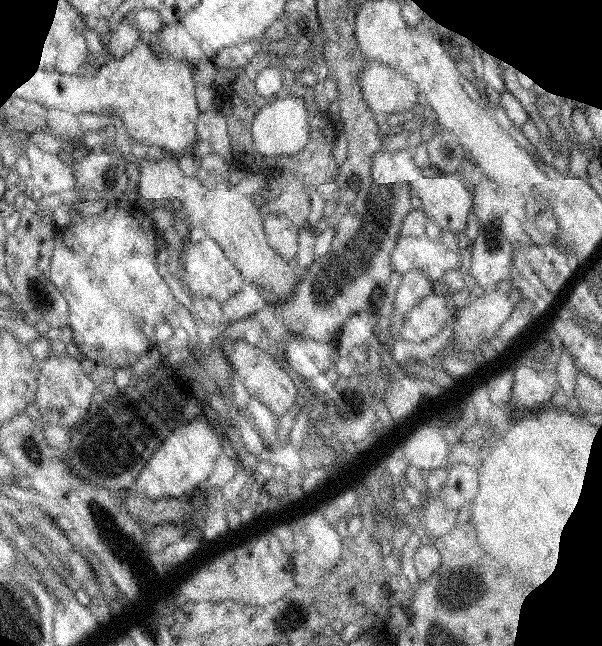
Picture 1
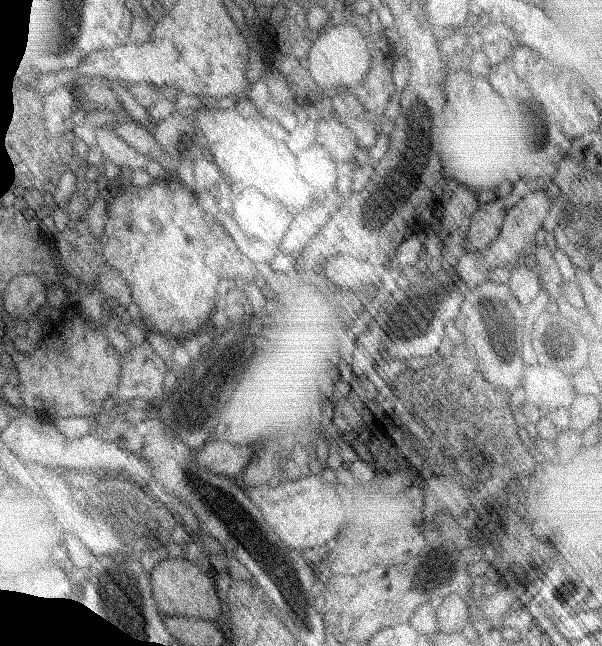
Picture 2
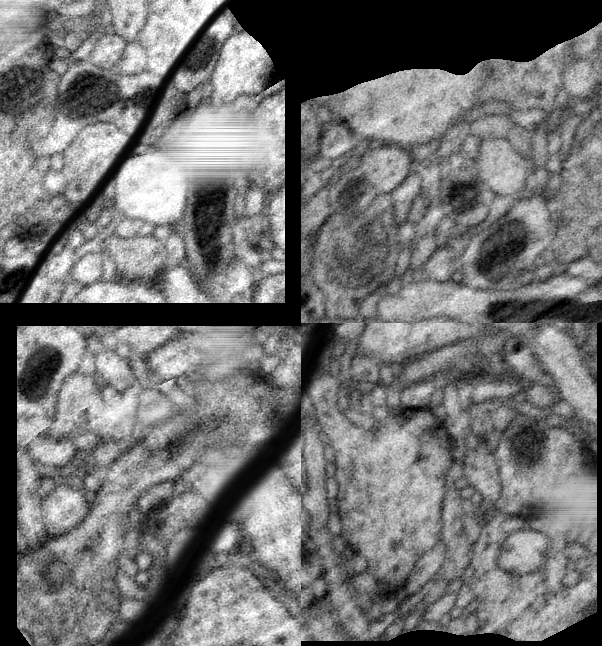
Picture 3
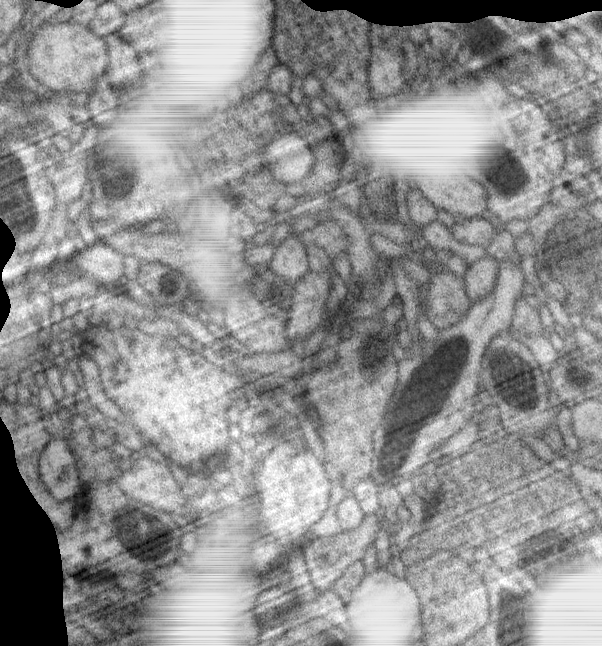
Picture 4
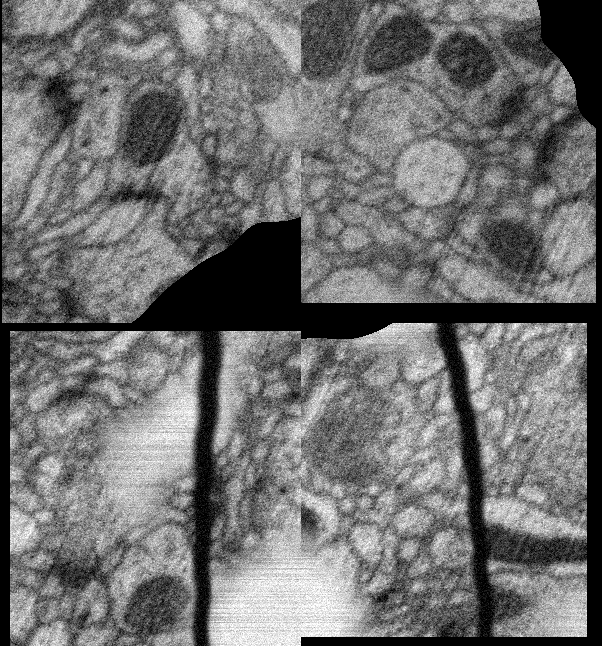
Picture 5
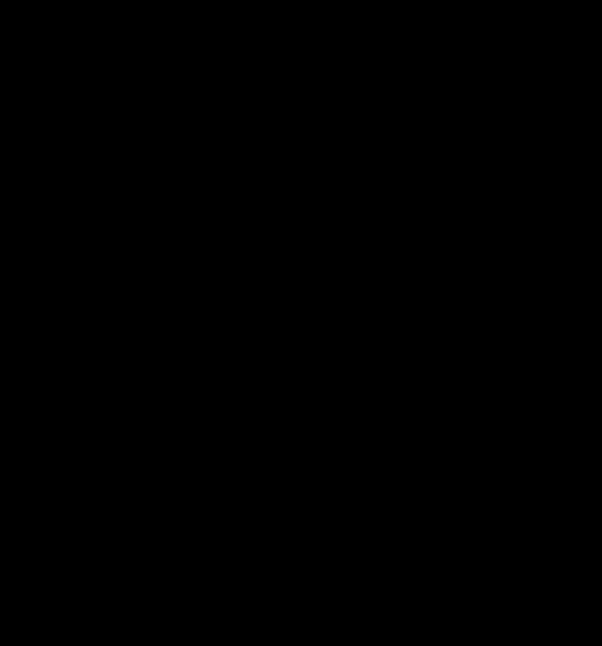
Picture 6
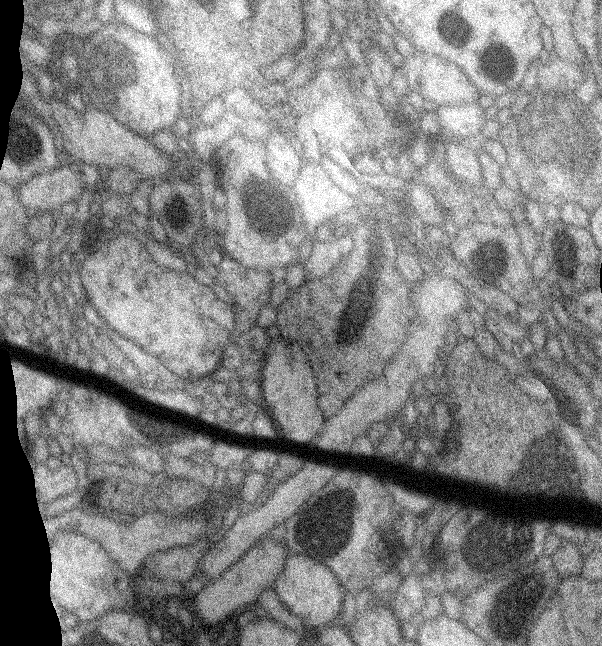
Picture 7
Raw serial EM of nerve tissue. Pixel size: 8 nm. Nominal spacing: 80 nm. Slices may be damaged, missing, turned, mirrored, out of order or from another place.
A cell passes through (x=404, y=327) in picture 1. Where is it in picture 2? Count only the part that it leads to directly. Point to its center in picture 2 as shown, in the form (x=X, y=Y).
(x=487, y=220)

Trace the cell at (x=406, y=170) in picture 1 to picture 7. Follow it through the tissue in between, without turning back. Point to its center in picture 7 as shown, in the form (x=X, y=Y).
(x=434, y=79)

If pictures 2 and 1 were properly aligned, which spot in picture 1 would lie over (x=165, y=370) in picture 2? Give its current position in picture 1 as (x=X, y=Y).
(x=92, y=401)

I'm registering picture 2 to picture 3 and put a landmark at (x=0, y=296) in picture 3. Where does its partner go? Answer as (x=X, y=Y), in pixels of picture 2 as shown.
(x=376, y=329)

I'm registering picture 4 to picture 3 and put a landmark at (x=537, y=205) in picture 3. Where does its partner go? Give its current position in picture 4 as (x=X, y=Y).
(x=537, y=431)

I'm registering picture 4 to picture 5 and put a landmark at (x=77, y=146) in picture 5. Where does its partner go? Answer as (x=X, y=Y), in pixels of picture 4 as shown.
(x=149, y=461)

